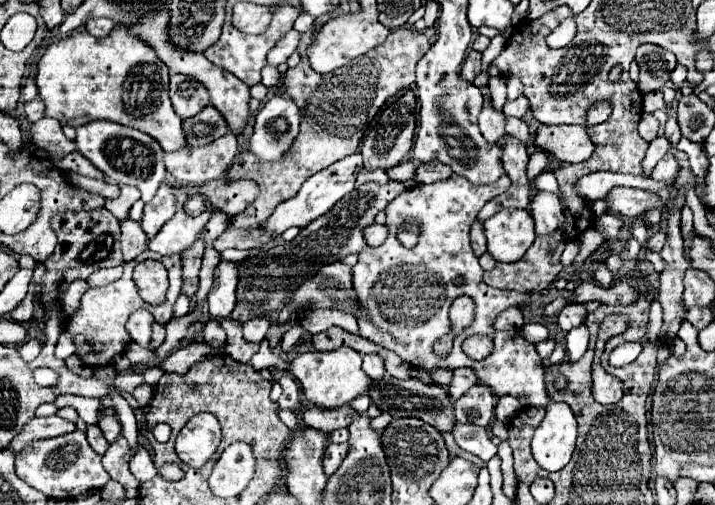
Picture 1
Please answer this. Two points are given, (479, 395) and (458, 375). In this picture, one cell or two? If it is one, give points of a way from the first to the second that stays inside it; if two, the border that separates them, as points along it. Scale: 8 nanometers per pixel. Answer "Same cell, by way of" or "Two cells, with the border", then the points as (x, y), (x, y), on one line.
Two cells, with the border (453, 401), (456, 401), (458, 398), (461, 398), (472, 386), (475, 386), (477, 383), (479, 383)

